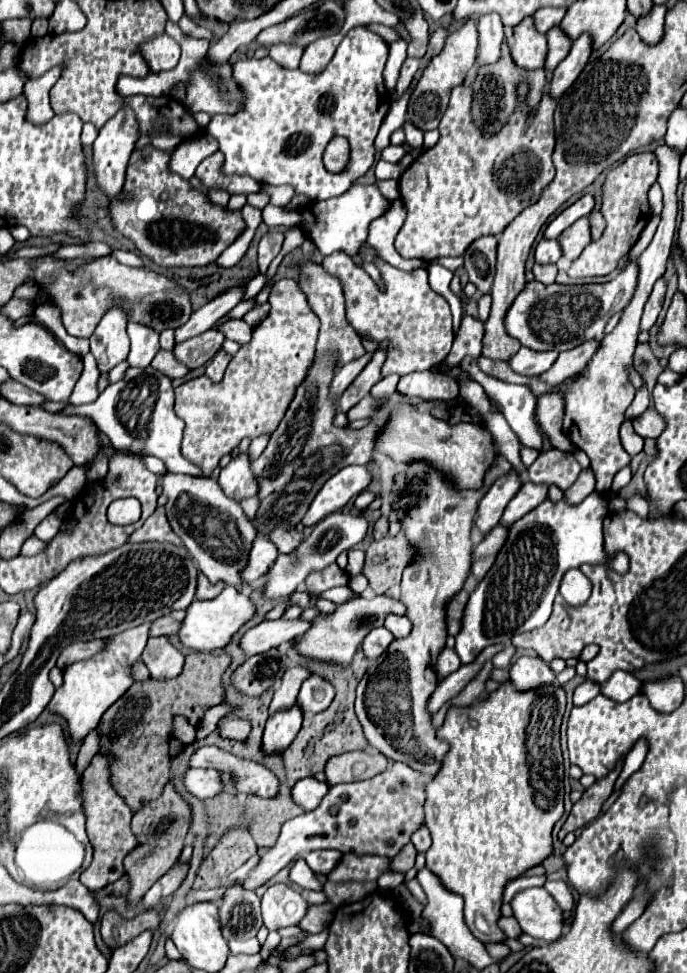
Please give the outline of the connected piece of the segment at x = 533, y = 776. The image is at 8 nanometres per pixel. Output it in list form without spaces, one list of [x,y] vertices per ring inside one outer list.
[[[501,682],[499,688],[483,698],[479,698],[477,702],[469,704],[469,706],[451,706],[447,710],[445,722],[443,726],[437,730],[437,738],[449,744],[449,752],[445,754],[439,772],[435,774],[435,778],[431,778],[425,786],[425,826],[431,832],[433,844],[427,850],[427,868],[431,872],[435,872],[443,886],[449,888],[451,892],[457,892],[463,896],[465,900],[465,924],[469,926],[469,930],[473,932],[475,938],[479,938],[481,942],[503,942],[505,934],[497,928],[497,920],[501,916],[499,908],[501,908],[501,894],[503,894],[503,886],[507,884],[507,878],[517,878],[521,876],[527,868],[541,864],[549,854],[551,854],[551,832],[555,822],[563,816],[563,754],[561,754],[561,744],[559,744],[559,728],[561,728],[561,718],[565,712],[565,690],[563,686],[539,686],[539,688],[531,688],[531,690],[517,690],[515,686],[511,686],[511,682]]]

